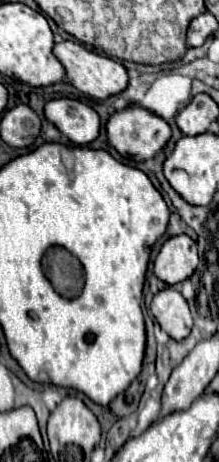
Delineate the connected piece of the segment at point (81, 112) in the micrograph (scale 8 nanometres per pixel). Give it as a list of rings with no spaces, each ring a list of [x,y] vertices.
[[[51,99],[45,117],[75,145],[87,145],[99,135],[99,115],[77,99]]]

